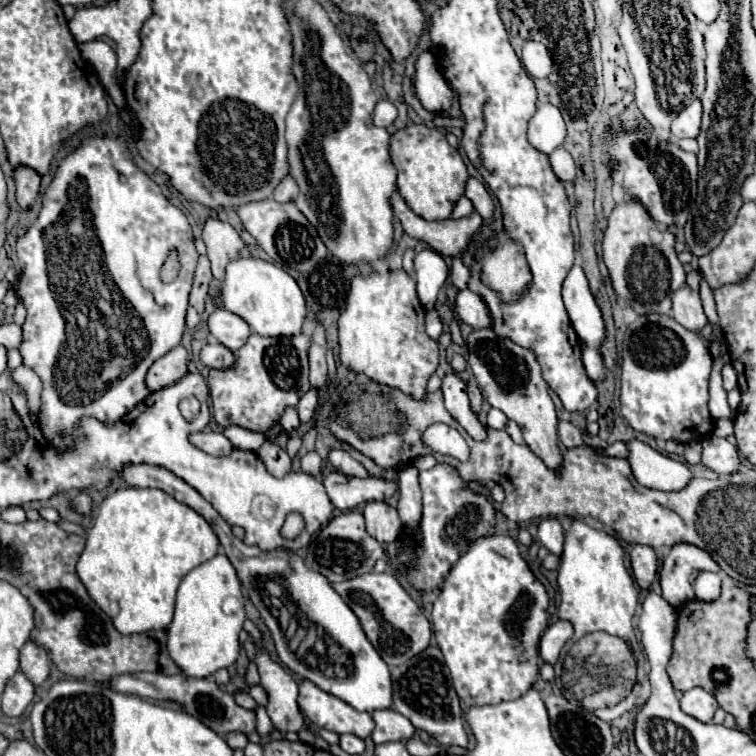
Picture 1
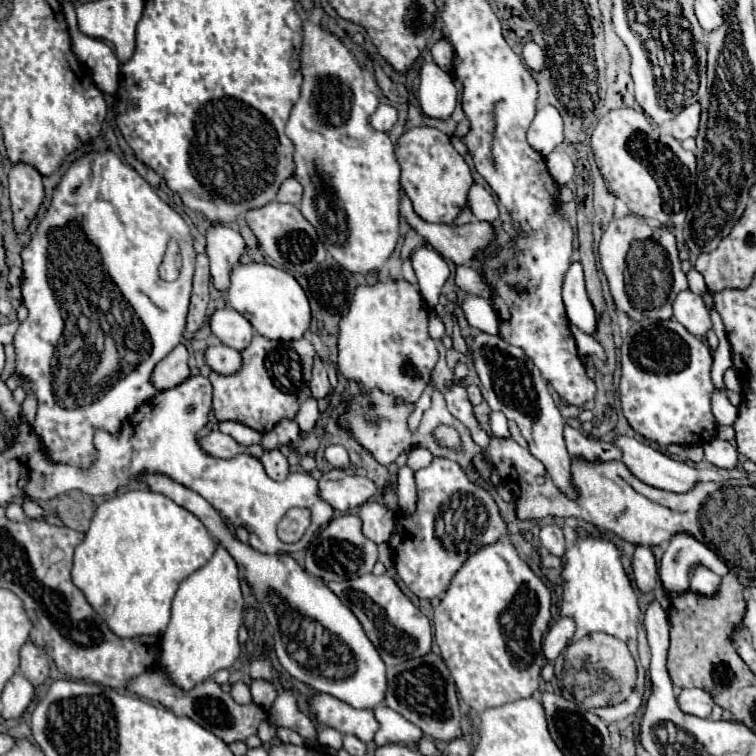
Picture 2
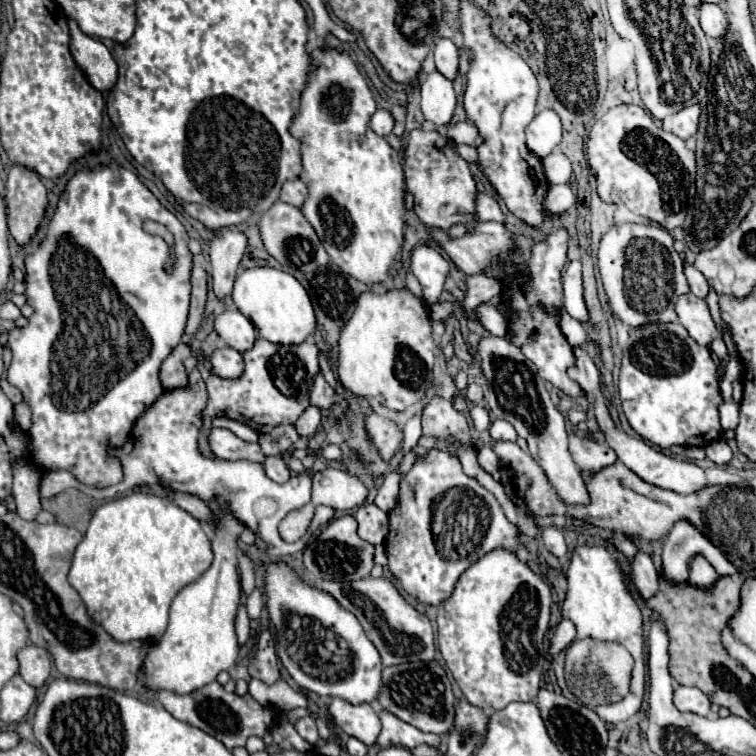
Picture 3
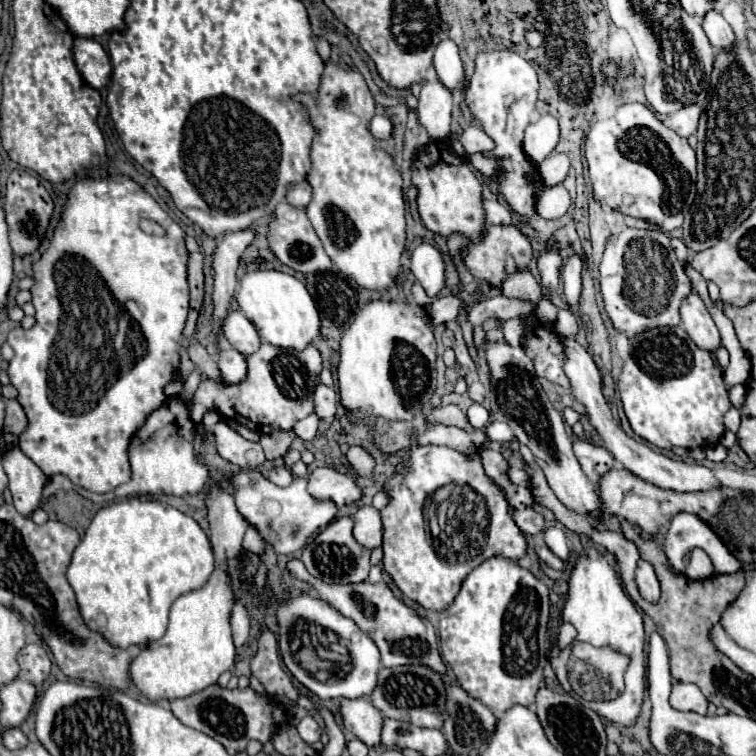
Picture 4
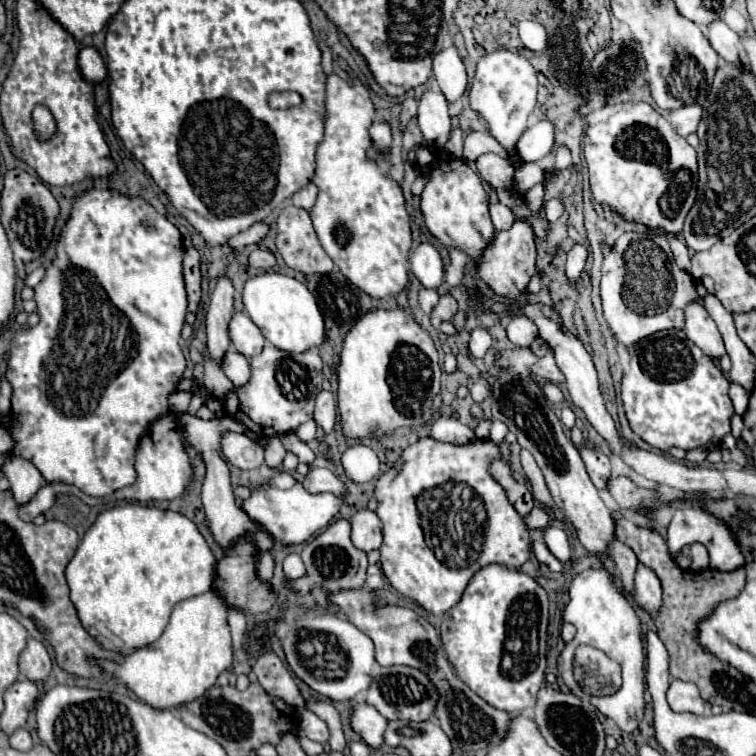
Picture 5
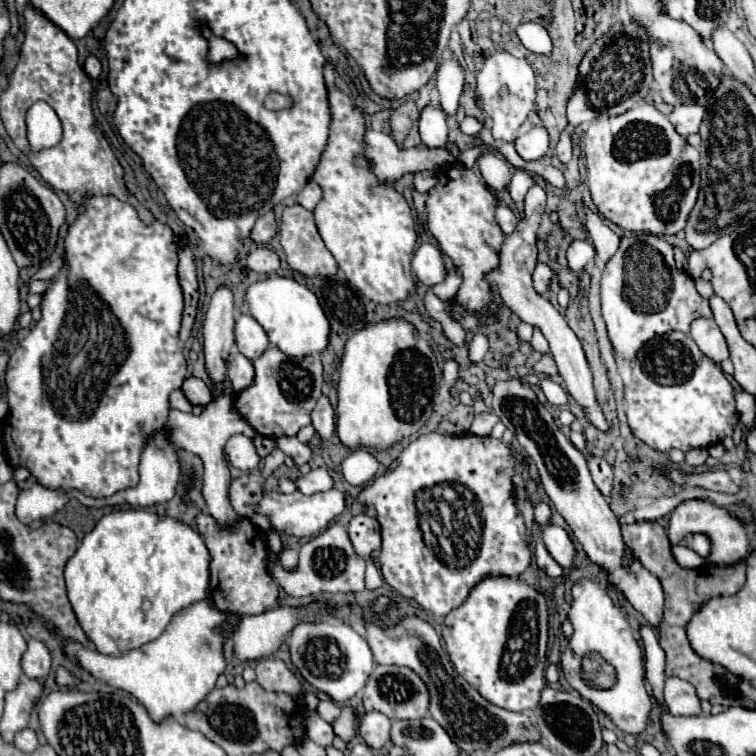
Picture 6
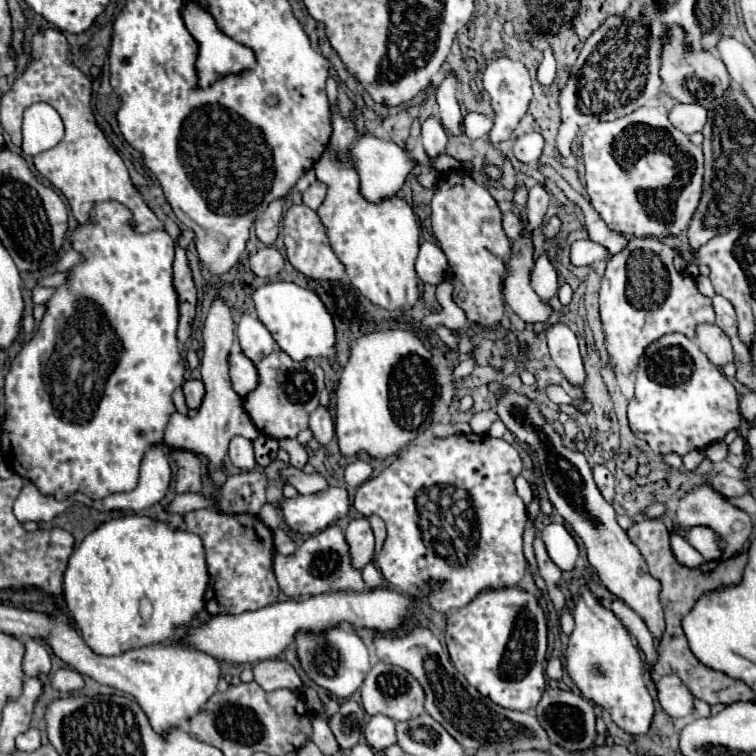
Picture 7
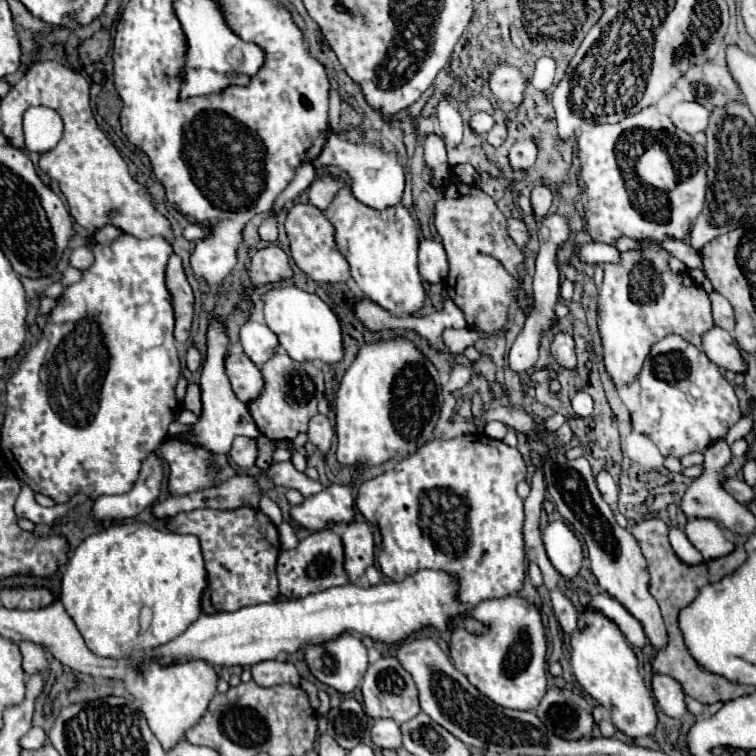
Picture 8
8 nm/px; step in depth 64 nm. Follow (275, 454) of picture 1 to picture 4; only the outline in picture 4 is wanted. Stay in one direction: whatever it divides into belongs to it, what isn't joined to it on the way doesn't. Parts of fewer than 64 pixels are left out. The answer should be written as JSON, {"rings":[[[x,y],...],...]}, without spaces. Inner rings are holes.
{"rings":[[[274,466],[270,472],[268,472],[268,478],[276,484],[276,486],[288,486],[292,482],[292,472],[286,468],[286,466]]]}

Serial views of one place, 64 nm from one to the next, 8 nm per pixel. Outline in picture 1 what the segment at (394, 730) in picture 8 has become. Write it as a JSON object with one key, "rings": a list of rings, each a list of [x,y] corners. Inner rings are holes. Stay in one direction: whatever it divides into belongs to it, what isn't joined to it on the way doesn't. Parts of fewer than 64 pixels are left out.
{"rings":[[[310,680],[298,682],[298,706],[302,714],[318,728],[332,730],[336,734],[356,734],[358,738],[368,738],[374,730],[374,720],[368,712],[360,712],[346,704],[344,700],[320,690]]]}

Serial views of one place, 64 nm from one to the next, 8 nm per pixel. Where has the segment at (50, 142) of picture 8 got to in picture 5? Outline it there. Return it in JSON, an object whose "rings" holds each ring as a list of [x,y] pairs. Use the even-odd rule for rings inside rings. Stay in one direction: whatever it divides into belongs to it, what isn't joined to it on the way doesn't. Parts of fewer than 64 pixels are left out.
{"rings":[[[38,106],[38,110],[34,110],[34,126],[40,138],[50,138],[50,134],[54,134],[54,118],[44,106]]]}

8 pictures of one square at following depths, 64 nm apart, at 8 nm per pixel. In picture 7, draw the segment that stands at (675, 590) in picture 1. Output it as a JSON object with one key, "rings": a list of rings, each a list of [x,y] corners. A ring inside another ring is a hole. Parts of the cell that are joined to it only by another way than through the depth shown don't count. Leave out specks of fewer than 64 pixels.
{"rings":[[[706,484],[702,488],[698,488],[698,490],[688,492],[680,500],[680,504],[676,508],[676,518],[674,518],[672,532],[688,530],[688,528],[694,528],[694,526],[708,526],[710,530],[714,530],[714,534],[722,542],[722,558],[724,560],[744,552],[744,544],[748,542],[748,536],[752,532],[752,522],[750,522],[748,514],[744,514],[742,510],[728,504],[716,490],[710,490],[710,486],[706,486]]]}

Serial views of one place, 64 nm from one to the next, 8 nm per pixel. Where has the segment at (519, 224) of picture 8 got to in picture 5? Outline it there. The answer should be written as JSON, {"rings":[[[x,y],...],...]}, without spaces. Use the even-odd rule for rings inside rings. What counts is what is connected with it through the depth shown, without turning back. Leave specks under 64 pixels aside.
{"rings":[[[500,202],[490,204],[490,218],[492,218],[492,224],[496,230],[508,230],[514,224],[512,210]]]}

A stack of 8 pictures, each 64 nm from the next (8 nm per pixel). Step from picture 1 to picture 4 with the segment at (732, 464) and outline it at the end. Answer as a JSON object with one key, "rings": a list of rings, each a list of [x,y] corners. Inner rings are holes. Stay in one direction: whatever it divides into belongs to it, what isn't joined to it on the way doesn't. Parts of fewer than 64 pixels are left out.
{"rings":[[[720,442],[706,448],[706,458],[712,460],[712,462],[724,462],[726,456],[728,456],[728,450],[726,450],[724,444],[720,444]]]}

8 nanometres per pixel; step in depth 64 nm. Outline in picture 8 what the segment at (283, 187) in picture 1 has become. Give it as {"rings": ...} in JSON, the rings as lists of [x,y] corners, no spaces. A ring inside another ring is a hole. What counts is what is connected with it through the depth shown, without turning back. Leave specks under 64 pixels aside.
{"rings":[[[324,176],[324,178],[316,178],[312,182],[312,186],[308,188],[308,202],[320,210],[324,210],[334,194],[338,194],[338,190],[342,188],[342,182],[336,180],[336,178],[330,178],[330,176]]]}

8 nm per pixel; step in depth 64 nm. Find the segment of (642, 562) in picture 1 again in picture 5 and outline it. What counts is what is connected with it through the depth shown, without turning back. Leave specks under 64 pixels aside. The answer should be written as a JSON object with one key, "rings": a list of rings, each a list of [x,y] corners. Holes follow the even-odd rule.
{"rings":[[[639,563],[634,575],[634,600],[638,606],[642,606],[646,612],[658,610],[662,604],[662,588],[658,582],[658,576],[644,564]]]}

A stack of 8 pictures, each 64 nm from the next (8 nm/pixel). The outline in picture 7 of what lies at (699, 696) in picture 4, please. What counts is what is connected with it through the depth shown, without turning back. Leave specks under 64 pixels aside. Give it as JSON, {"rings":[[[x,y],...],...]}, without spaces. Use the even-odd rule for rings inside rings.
{"rings":[[[662,676],[656,682],[656,690],[664,712],[672,718],[694,714],[694,696],[678,676]]]}

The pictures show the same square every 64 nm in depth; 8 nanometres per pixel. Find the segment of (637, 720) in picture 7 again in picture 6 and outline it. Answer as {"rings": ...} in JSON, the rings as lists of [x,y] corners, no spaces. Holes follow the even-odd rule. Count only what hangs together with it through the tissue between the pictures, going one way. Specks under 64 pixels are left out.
{"rings":[[[580,578],[572,586],[572,606],[568,610],[568,620],[574,626],[574,636],[568,642],[568,648],[560,658],[560,668],[564,672],[566,682],[594,706],[598,706],[622,732],[640,734],[646,728],[646,720],[652,708],[652,700],[644,688],[644,662],[642,648],[634,638],[634,630],[622,608],[608,596],[606,588],[602,588],[596,580]],[[582,650],[598,650],[606,662],[610,662],[618,670],[618,682],[610,690],[590,688],[582,678],[578,678],[578,654]]]}

